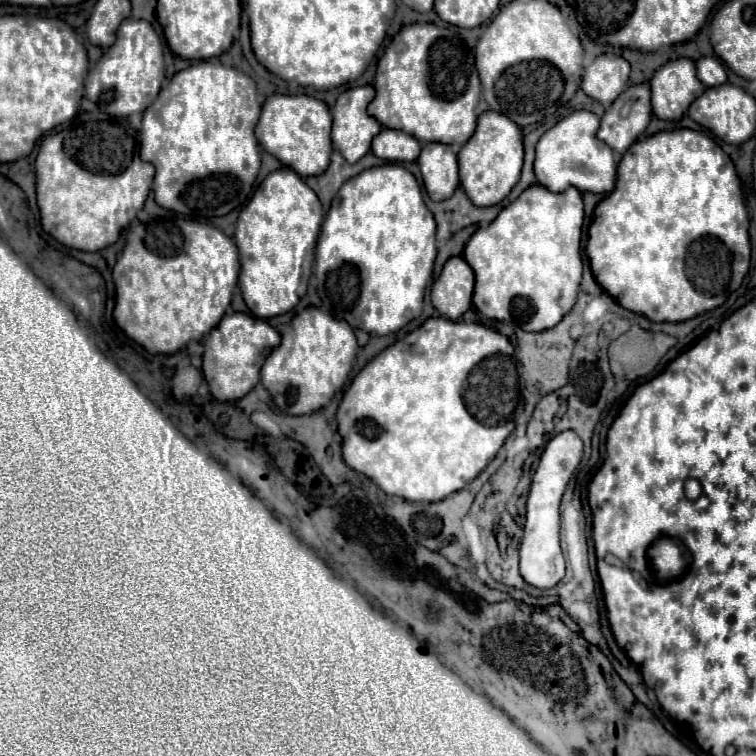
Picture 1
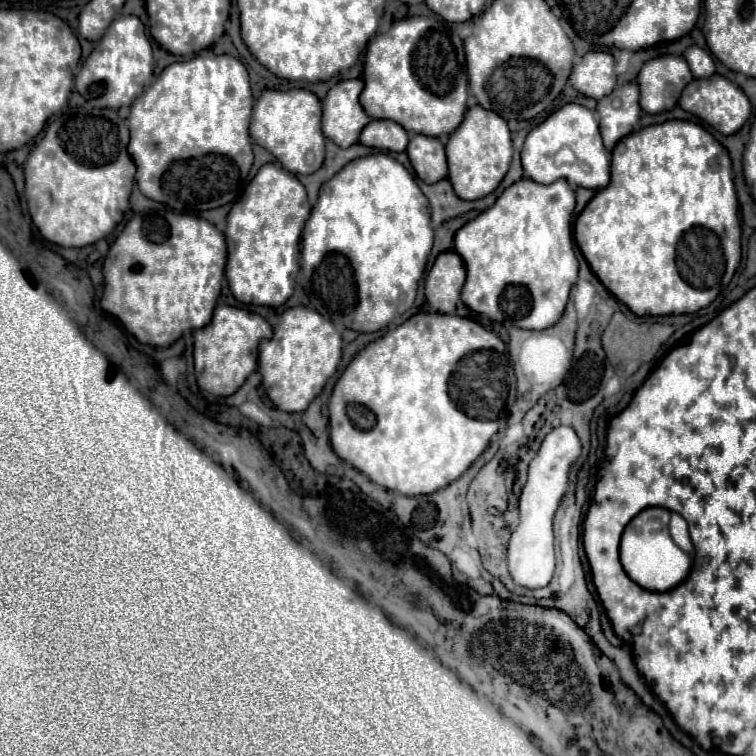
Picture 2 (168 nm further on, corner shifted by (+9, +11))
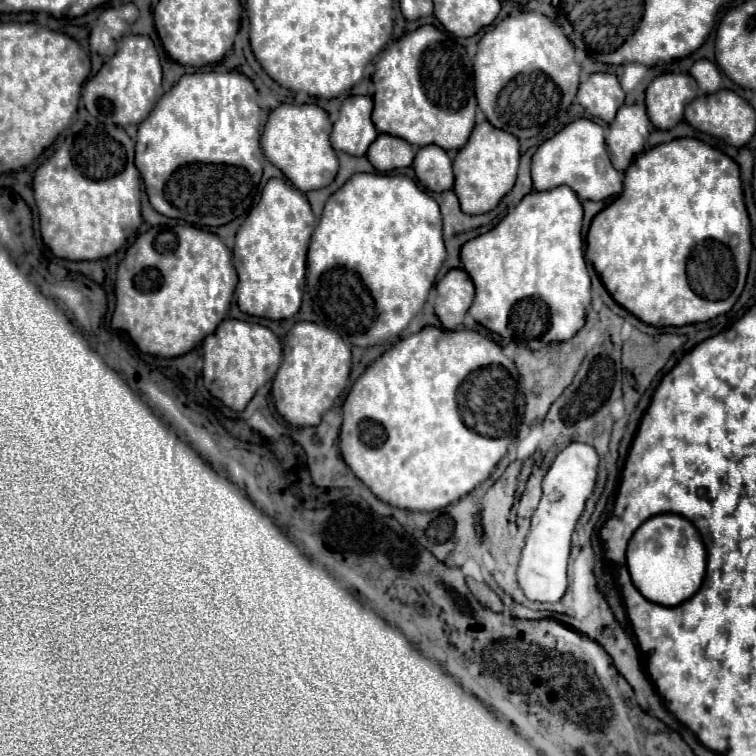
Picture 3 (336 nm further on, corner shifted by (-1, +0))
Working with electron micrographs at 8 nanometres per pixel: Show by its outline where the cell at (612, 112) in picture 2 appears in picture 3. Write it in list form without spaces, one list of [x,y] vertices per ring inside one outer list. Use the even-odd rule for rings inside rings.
[[[624,105],[620,107],[616,119],[606,131],[606,147],[612,165],[622,173],[632,163],[632,159],[644,151],[644,141],[650,135],[650,119],[644,105]]]

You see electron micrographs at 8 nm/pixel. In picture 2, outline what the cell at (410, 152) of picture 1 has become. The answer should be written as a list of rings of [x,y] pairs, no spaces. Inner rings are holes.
[[[370,120],[370,124],[362,130],[360,142],[370,148],[390,150],[390,152],[404,152],[408,144],[408,132],[398,128],[392,120]]]

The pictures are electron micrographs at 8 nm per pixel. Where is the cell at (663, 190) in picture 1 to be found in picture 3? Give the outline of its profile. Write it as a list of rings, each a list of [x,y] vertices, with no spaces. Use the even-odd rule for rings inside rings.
[[[682,137],[674,139],[668,143],[660,143],[644,153],[640,153],[634,161],[632,167],[628,167],[626,177],[624,177],[624,191],[608,203],[594,219],[586,235],[586,255],[592,261],[596,273],[600,275],[602,283],[606,285],[608,293],[620,303],[626,311],[636,315],[640,321],[654,325],[654,327],[680,327],[680,325],[690,325],[690,323],[702,323],[710,321],[722,313],[728,313],[732,305],[738,301],[744,283],[746,283],[746,273],[748,273],[748,263],[750,263],[750,253],[752,253],[752,241],[750,241],[750,219],[744,207],[744,197],[742,197],[742,183],[740,183],[740,169],[734,159],[730,159],[726,153],[720,149],[692,137]]]

